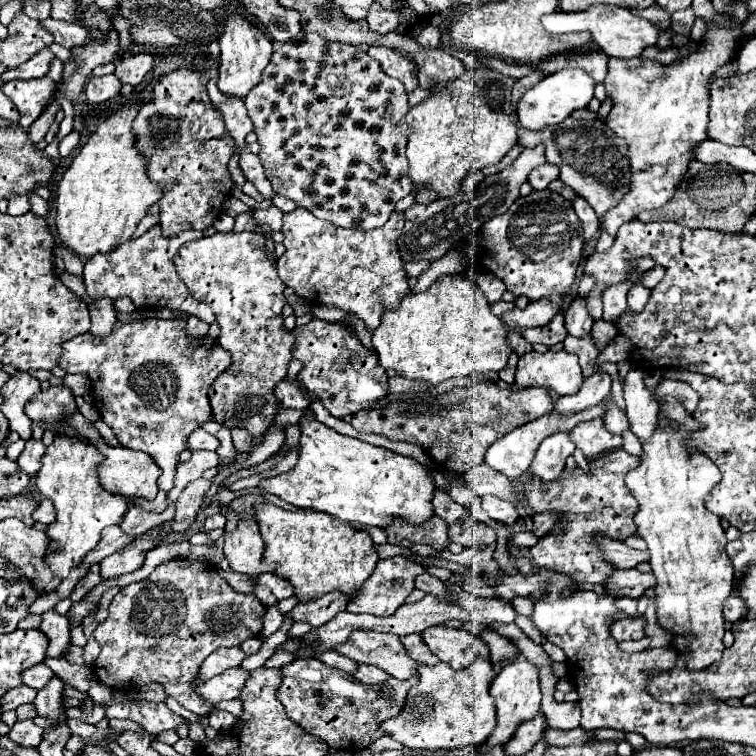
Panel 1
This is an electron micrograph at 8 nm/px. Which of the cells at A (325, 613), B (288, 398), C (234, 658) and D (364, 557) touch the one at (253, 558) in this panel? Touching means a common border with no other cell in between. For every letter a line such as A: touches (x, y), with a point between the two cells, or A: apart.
A: apart
B: apart
C: apart
D: touches (263, 546)

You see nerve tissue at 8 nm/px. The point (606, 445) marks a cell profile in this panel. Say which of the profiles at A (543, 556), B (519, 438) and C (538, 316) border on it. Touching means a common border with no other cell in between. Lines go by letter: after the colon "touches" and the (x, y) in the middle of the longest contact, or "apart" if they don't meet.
A: touches (604, 452)
B: touches (584, 421)
C: apart

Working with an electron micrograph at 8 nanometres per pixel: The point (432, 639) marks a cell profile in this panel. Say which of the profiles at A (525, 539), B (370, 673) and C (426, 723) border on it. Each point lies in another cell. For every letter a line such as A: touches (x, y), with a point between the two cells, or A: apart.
A: apart
B: apart
C: touches (462, 668)

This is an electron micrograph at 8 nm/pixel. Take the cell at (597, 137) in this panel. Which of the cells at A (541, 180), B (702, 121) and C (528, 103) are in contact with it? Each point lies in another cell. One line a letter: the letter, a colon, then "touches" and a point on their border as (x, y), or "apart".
A: touches (556, 166)
B: touches (628, 162)
C: touches (545, 126)

